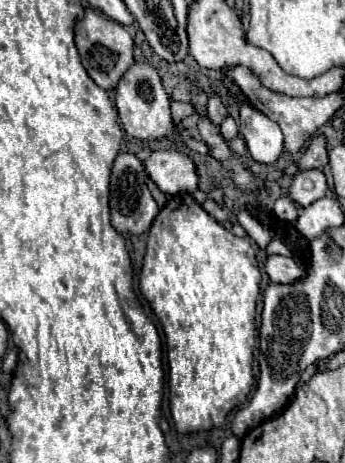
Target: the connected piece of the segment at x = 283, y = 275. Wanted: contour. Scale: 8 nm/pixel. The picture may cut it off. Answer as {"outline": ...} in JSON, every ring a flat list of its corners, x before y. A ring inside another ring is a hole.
{"outline":[[269,255,265,271,273,283,295,283,305,277,305,269,301,269,293,259,281,255]]}

